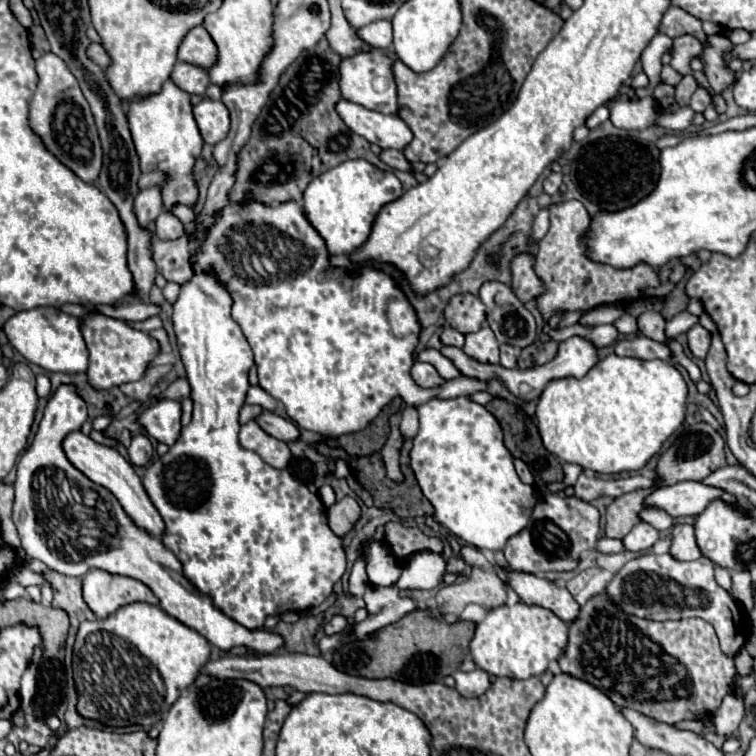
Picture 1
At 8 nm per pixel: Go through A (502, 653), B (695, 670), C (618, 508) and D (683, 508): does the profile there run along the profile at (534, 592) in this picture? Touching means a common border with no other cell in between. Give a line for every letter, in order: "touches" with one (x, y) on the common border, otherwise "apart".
A: touches (547, 609)
B: touches (577, 616)
C: apart
D: apart

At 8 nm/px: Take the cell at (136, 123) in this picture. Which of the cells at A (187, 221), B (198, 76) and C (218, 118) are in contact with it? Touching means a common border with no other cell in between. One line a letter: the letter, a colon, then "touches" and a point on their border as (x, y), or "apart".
A: touches (182, 204)
B: touches (179, 87)
C: touches (197, 124)

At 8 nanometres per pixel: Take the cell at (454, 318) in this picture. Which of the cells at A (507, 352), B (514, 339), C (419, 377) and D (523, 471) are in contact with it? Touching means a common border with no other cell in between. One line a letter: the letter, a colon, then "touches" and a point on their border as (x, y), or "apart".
A: apart
B: touches (484, 306)
C: apart
D: apart

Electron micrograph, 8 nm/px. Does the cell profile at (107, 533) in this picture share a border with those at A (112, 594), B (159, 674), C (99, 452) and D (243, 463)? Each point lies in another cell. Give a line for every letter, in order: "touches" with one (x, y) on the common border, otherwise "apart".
A: touches (128, 576)
B: touches (186, 625)
C: touches (103, 487)
D: touches (205, 594)

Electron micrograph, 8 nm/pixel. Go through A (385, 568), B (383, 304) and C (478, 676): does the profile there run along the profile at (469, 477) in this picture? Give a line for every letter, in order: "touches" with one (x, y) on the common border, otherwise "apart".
A: apart
B: touches (442, 398)
C: apart

